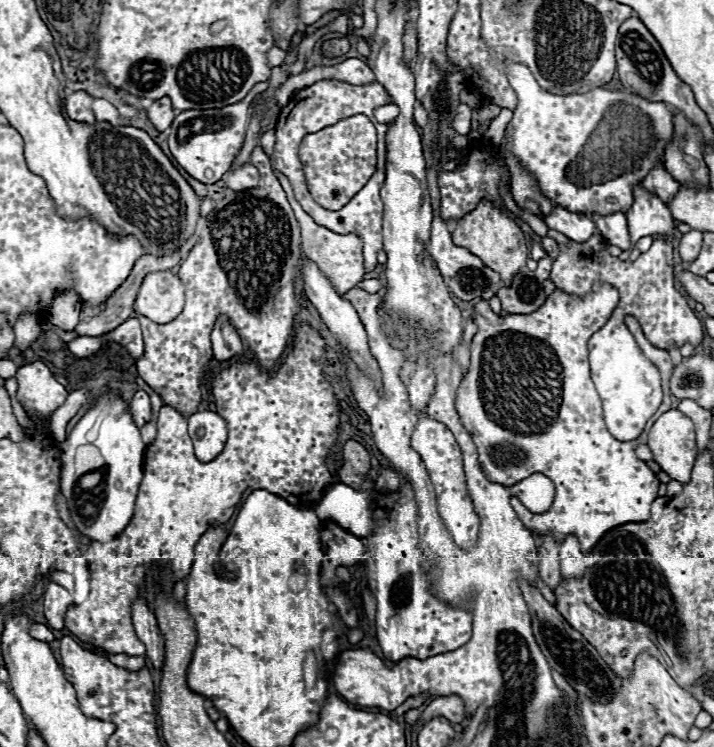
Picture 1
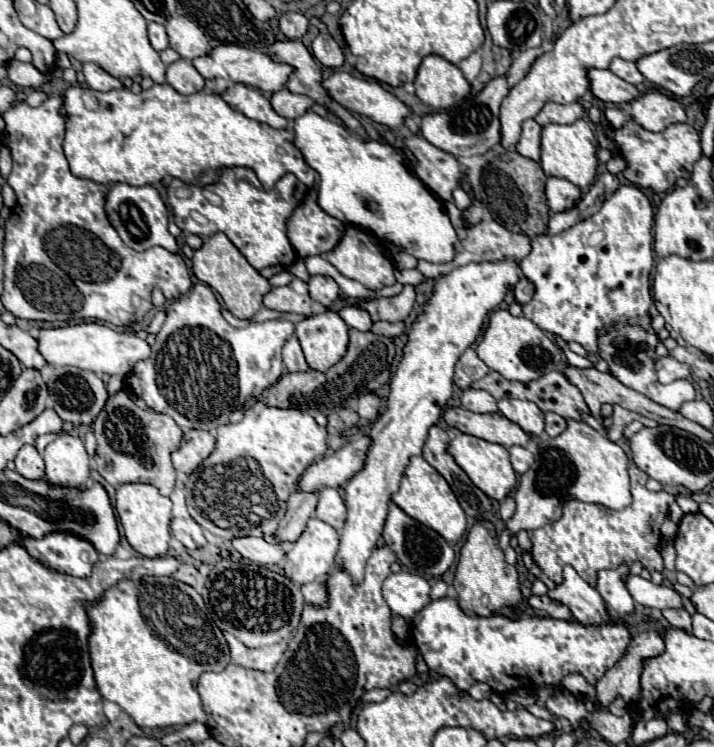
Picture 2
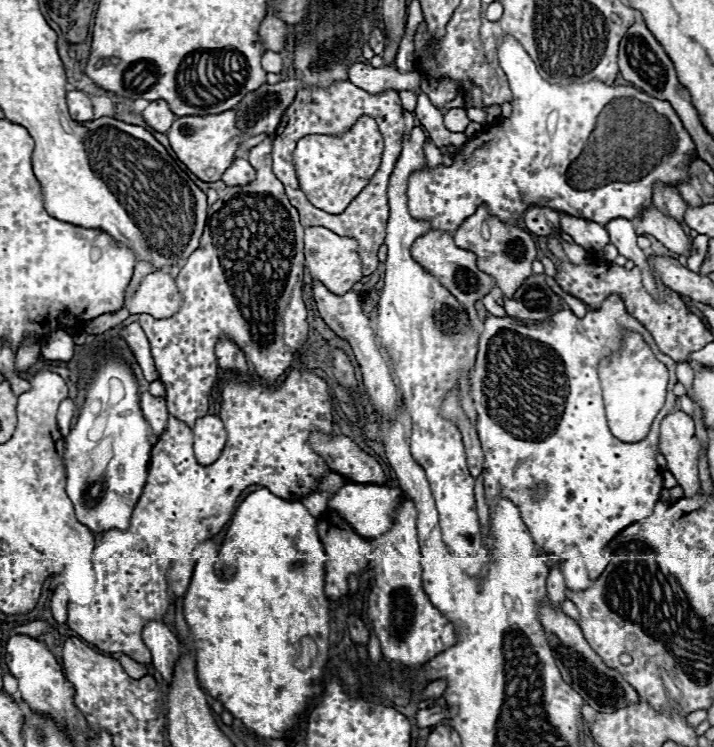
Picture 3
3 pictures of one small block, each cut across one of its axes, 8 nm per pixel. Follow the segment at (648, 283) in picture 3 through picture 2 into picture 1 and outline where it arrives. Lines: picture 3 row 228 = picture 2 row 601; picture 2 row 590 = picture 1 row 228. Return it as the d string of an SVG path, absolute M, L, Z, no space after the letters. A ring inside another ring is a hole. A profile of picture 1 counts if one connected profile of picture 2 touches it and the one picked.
M616 212L612 216L592 216L592 220L596 222L600 234L604 236L604 240L608 244L614 244L626 252L632 250L628 222L626 222L626 216L622 212Z

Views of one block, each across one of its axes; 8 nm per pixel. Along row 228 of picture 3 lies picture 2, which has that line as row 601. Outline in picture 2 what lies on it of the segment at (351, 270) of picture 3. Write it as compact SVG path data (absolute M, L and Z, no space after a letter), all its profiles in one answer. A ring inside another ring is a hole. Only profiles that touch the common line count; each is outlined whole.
M316 580L316 582L304 584L301 587L301 592L304 598L306 598L306 604L326 608L326 604L328 604L328 590L326 590L324 580Z

